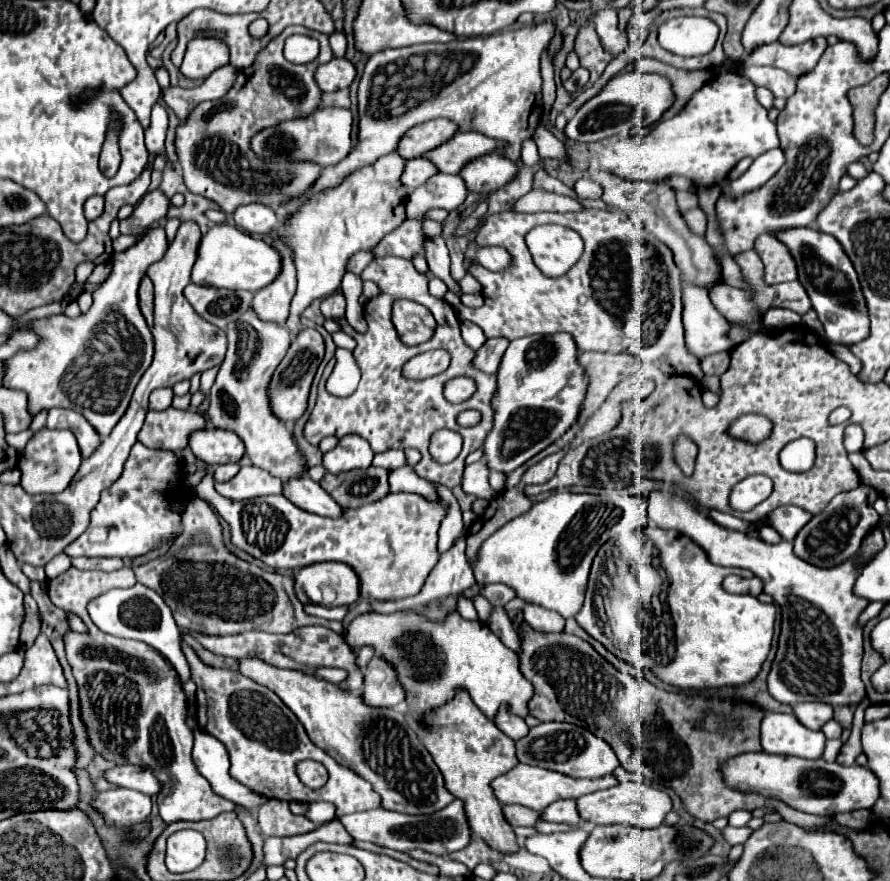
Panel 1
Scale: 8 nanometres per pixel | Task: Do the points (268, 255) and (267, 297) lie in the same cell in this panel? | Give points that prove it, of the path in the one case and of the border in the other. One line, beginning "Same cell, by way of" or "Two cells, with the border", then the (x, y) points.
Two cells, with the border (253, 293), (259, 292), (262, 288), (268, 287), (272, 282), (275, 282), (283, 268), (283, 255), (266, 241)

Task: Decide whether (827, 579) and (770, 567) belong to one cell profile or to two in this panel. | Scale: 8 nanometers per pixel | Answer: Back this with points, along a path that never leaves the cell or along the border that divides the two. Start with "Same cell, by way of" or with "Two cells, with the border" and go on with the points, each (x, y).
Same cell, by way of (798, 577)

